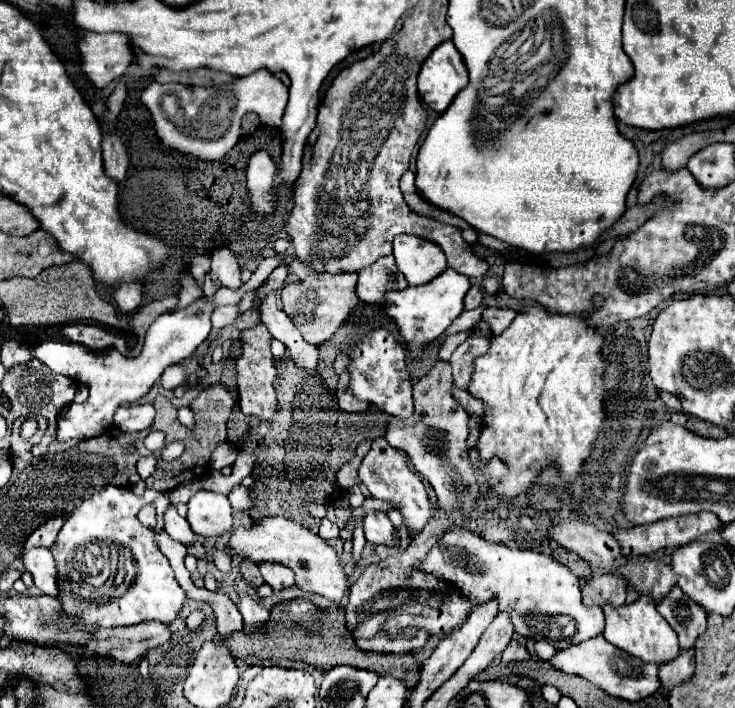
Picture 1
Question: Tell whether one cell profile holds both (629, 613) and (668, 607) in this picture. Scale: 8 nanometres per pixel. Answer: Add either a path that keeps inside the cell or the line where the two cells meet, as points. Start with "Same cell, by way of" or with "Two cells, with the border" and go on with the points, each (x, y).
Two cells, with the border (657, 603), (658, 612), (660, 612), (665, 621), (670, 624), (678, 635), (681, 649)

